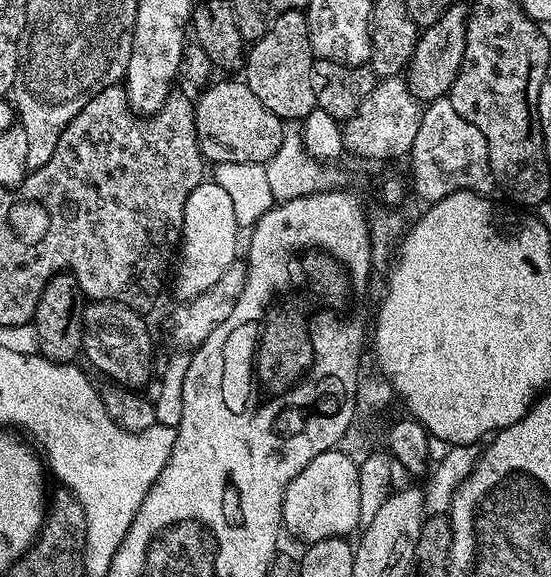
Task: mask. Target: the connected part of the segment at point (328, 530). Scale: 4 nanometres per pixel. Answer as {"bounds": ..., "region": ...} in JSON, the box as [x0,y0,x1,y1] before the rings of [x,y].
{"bounds":[282,449,361,545],"region":[[[332,449],[317,453],[285,489],[283,498],[282,530],[287,531],[303,545],[326,539],[342,539],[350,536],[354,527],[360,526],[361,481],[359,463],[350,454]]]}

